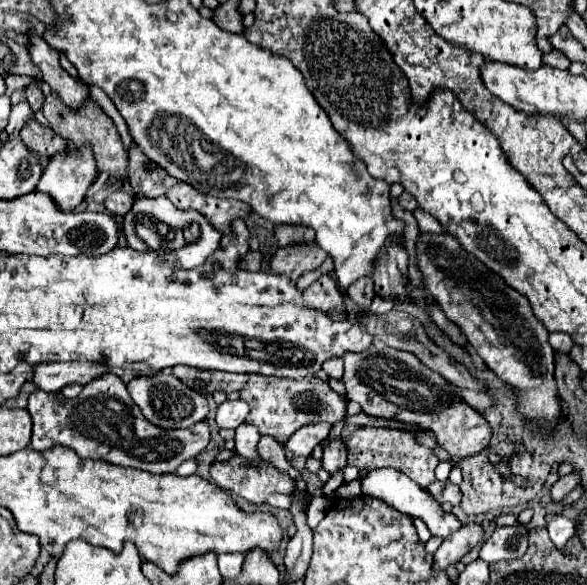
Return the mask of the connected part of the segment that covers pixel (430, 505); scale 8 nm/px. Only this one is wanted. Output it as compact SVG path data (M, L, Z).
M377 468L377 470L371 470L365 480L363 480L363 492L367 496L373 496L373 498L381 498L383 502L387 502L391 508L411 516L411 518L419 518L425 522L425 526L429 528L429 532L433 536L449 536L453 530L457 530L461 526L461 522L453 516L453 514L447 514L443 512L441 504L427 492L423 490L419 484L415 484L411 478L407 478L405 474L393 470L393 468Z

